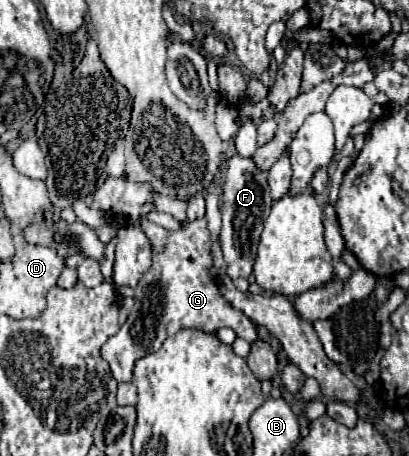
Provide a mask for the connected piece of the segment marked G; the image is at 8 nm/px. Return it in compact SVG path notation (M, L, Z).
M141 219L139 225L151 239L153 265L135 289L135 307L127 321L121 325L117 335L109 337L101 347L101 355L109 363L113 377L117 381L133 381L135 363L141 357L157 351L167 337L175 335L183 327L195 327L197 331L205 333L215 333L221 327L231 327L237 337L253 343L257 339L255 323L223 299L215 279L209 275L211 245L207 221L189 221L189 225L181 231L167 231L155 223L149 223L147 219Z

